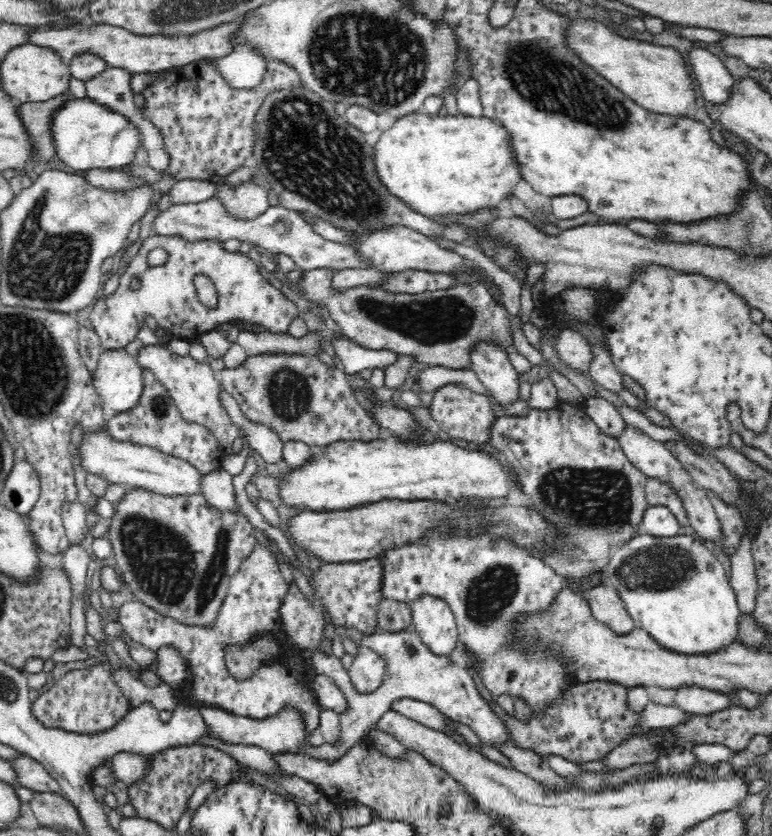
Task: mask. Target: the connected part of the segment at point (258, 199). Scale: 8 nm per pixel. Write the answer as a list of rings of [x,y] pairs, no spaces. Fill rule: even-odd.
[[[254,181],[246,182],[236,190],[230,190],[223,183],[218,182],[218,190],[216,190],[216,195],[220,195],[228,211],[242,219],[253,219],[262,214],[269,207],[267,194],[264,184],[258,185]]]

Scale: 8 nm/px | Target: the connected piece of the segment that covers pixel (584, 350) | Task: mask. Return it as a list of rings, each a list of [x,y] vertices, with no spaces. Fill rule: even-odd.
[[[574,329],[560,330],[554,338],[554,352],[558,360],[568,364],[576,370],[586,371],[592,355],[587,338]]]

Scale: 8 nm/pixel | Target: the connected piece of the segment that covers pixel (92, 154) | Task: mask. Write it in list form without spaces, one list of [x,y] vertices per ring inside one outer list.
[[[88,98],[71,101],[54,116],[54,154],[76,172],[93,168],[124,169],[139,161],[142,149],[140,129],[121,113]]]

